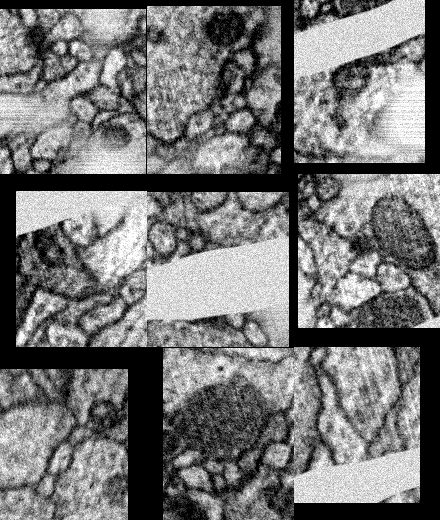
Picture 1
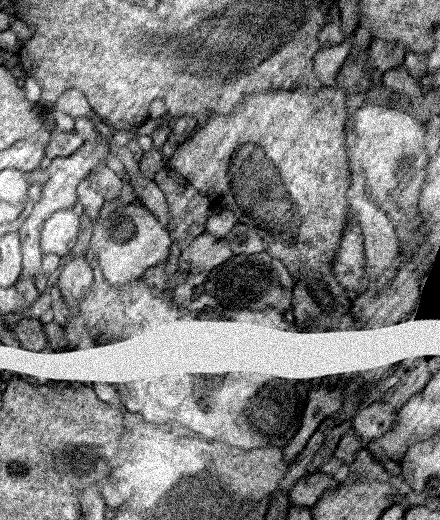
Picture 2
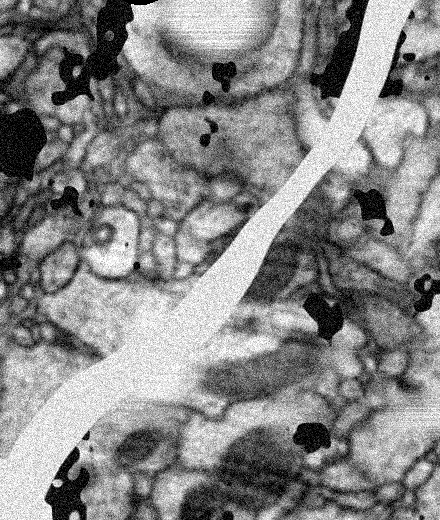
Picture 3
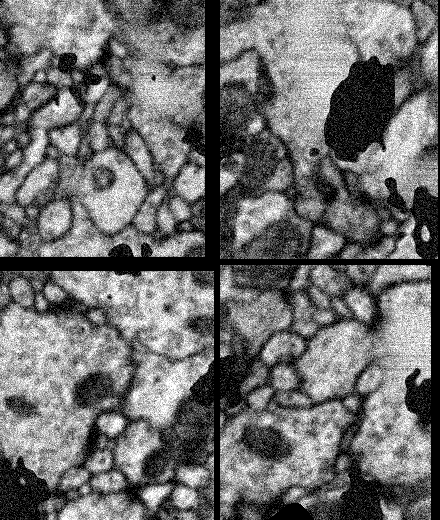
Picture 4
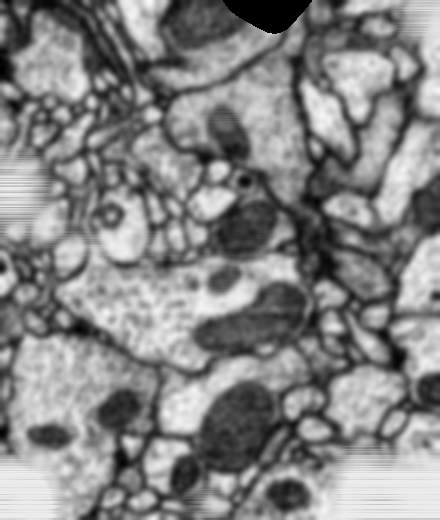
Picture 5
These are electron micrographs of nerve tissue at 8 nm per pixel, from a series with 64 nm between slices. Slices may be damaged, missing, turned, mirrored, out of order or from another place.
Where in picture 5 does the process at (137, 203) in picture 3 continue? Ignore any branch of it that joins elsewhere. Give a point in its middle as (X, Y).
(130, 176)

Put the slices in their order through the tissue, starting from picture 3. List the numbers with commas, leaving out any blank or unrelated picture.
3, 5, 4, 1, 2

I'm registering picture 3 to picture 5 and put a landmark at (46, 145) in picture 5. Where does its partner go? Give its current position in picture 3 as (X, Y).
(47, 167)

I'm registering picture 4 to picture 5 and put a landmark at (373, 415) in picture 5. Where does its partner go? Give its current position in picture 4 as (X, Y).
(351, 369)

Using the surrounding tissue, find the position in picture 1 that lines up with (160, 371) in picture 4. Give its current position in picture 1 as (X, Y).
(183, 358)

